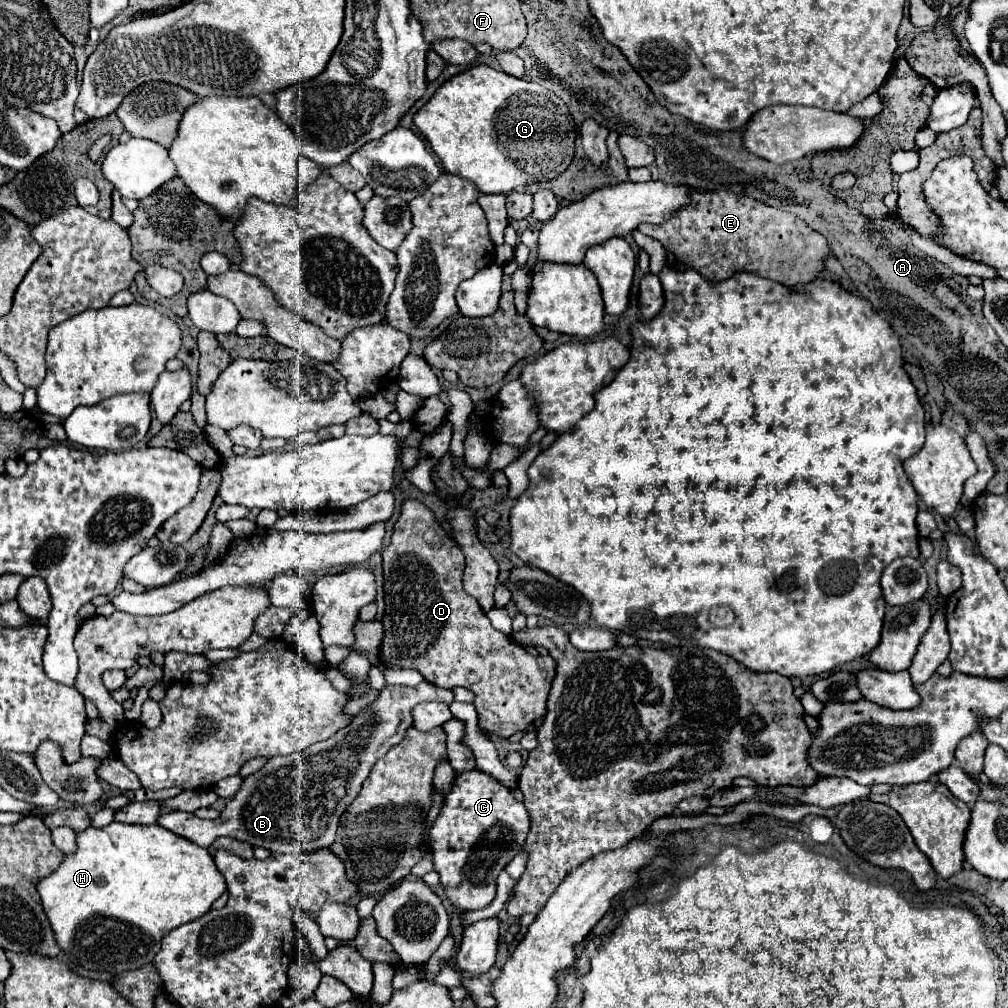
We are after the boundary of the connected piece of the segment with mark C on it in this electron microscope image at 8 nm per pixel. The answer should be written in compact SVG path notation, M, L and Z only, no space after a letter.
M472 769L458 773L452 781L450 793L446 793L442 809L430 829L430 849L434 859L434 871L440 875L440 883L444 887L446 897L450 903L462 911L482 909L486 907L494 895L496 895L496 877L500 871L506 869L506 865L512 861L516 853L520 853L522 843L526 841L526 835L530 831L530 817L524 807L524 803L516 801L506 785L502 785L498 779L486 775L484 771Z

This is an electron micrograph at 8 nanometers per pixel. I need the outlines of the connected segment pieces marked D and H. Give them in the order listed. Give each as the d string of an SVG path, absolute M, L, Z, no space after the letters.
M412 499L402 505L402 515L394 525L394 535L390 539L390 545L382 551L382 557L386 601L386 615L382 617L384 639L378 665L382 671L416 669L426 681L438 687L452 689L460 685L474 691L474 707L478 711L480 727L500 737L510 737L518 731L524 731L534 719L544 717L546 697L556 669L554 659L550 655L530 655L522 645L492 627L486 613L478 607L478 601L474 601L462 587L464 555L460 547L436 523L434 513L428 507Z
M110 823L100 829L90 827L76 835L76 845L78 849L66 855L54 873L42 877L36 883L36 889L56 943L72 965L86 971L108 971L116 975L118 971L144 967L160 951L160 937L174 927L208 913L212 903L226 889L224 877L218 873L208 849L202 849L160 825Z

